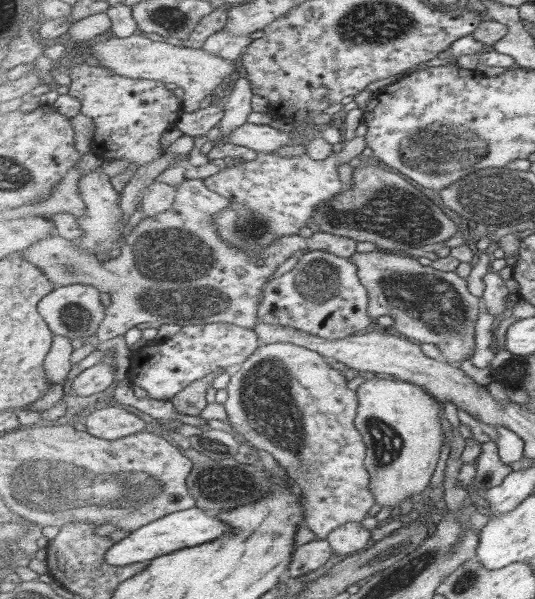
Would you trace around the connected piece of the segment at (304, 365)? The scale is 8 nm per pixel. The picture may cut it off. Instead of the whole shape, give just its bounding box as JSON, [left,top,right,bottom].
[225,343,377,539]

